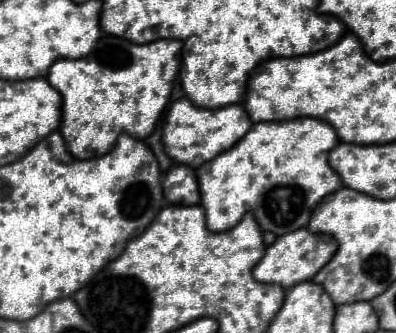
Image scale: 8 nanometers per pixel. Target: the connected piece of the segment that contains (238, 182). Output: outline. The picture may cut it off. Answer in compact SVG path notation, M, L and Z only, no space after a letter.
M299 117L299 119L275 121L275 123L255 123L249 129L249 133L241 141L237 141L237 145L233 145L231 149L227 149L225 153L217 155L215 159L207 161L197 169L201 205L207 215L207 229L213 233L229 231L241 221L245 213L253 213L259 227L275 235L285 235L289 231L305 227L309 223L315 205L325 195L341 187L341 177L329 167L327 161L329 151L337 143L339 139L335 135L335 129L329 123L313 117Z

